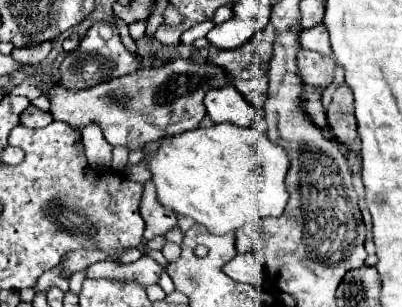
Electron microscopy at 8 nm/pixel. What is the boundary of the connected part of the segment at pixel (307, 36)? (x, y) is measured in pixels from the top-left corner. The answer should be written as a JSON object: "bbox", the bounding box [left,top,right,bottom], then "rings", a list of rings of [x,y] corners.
{"bbox":[300,24,332,56],"rings":[[[318,24],[310,30],[302,30],[300,32],[300,46],[306,48],[306,50],[316,50],[324,56],[330,56],[332,54],[332,48],[330,48],[330,38],[328,38],[328,30],[324,24]]]}

